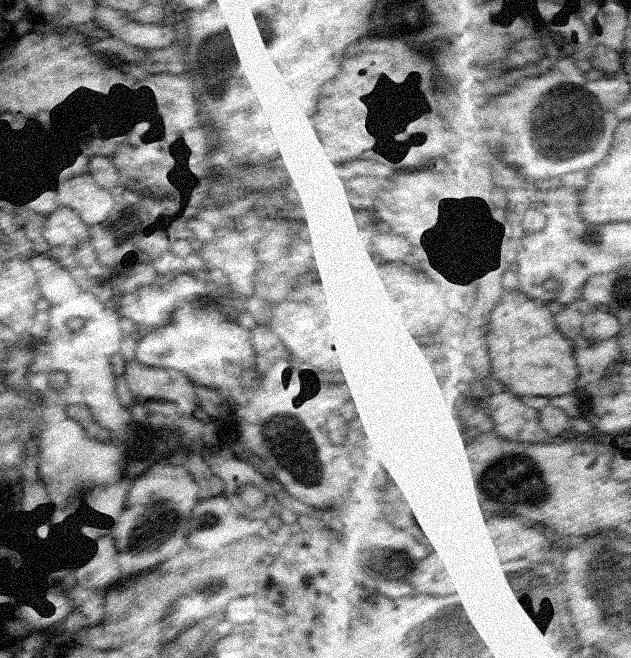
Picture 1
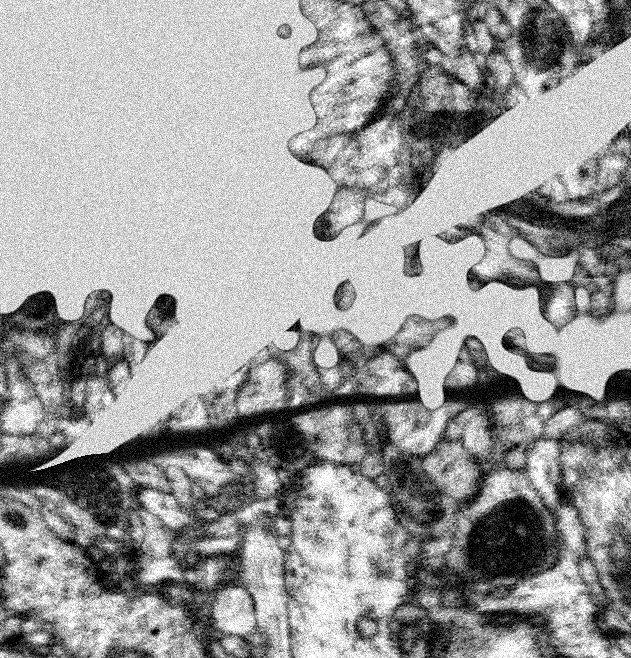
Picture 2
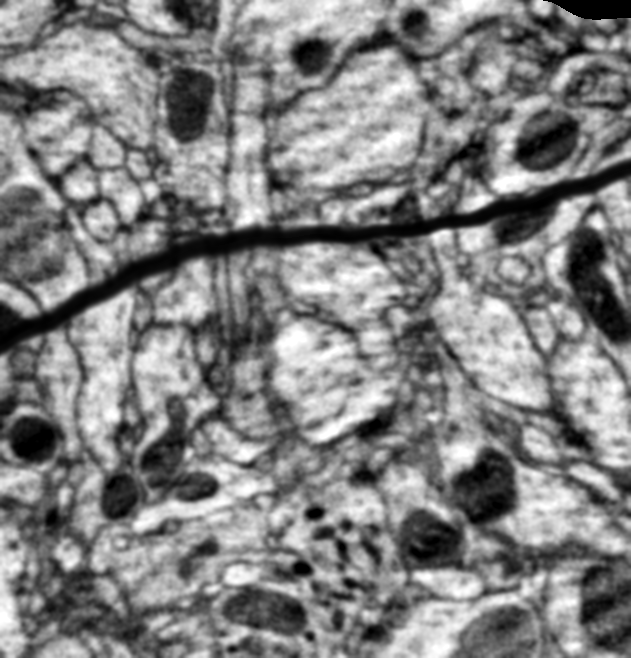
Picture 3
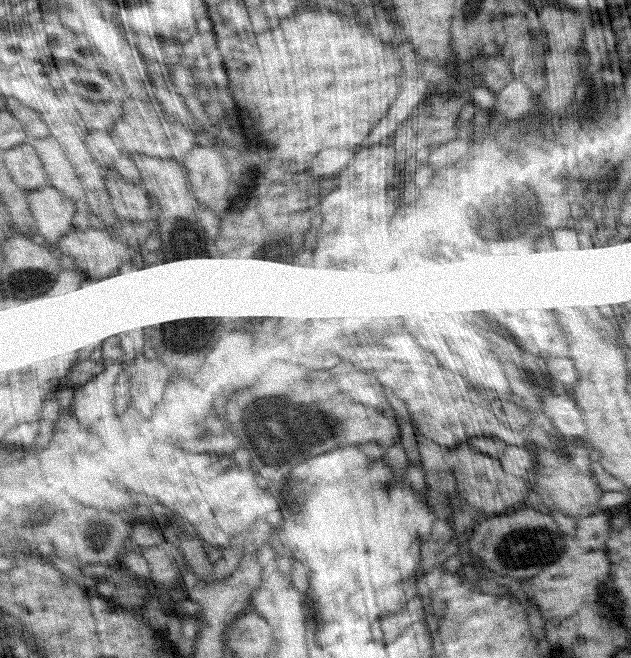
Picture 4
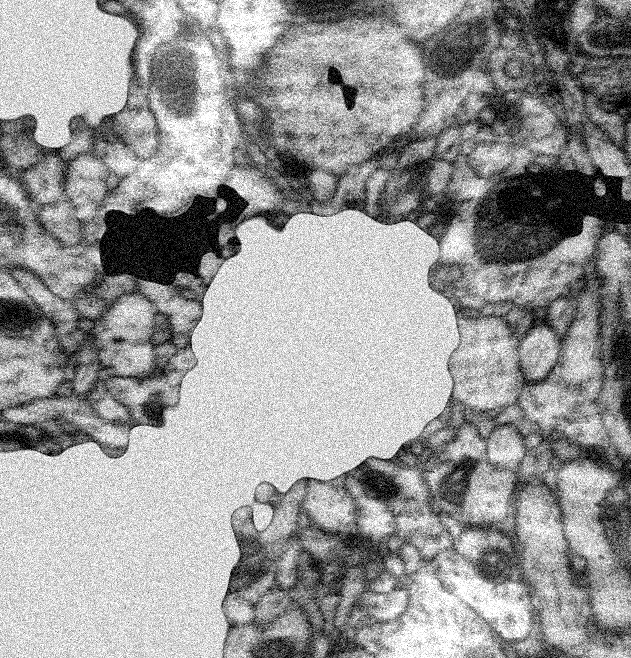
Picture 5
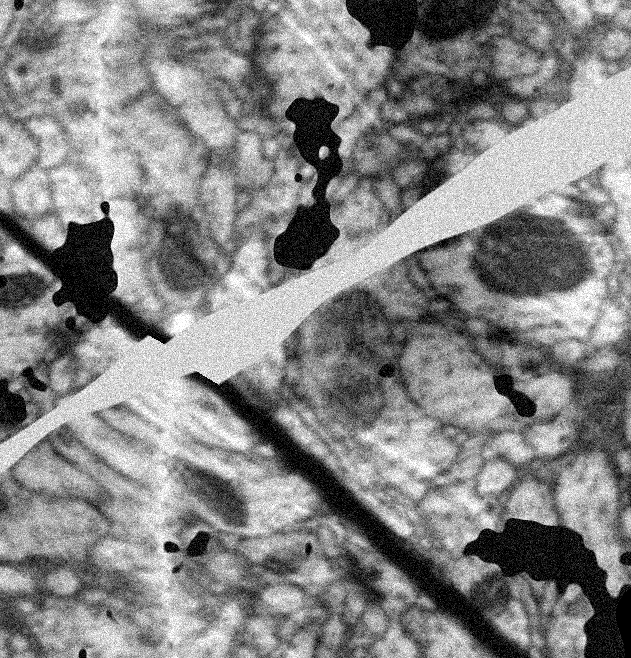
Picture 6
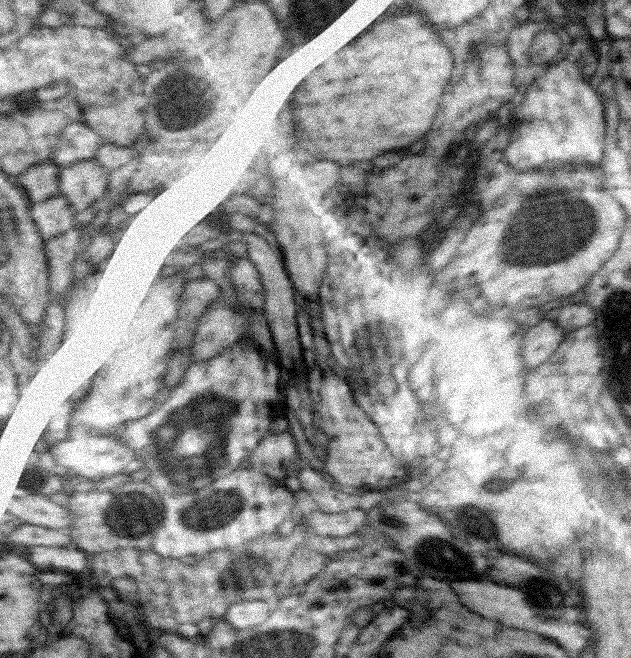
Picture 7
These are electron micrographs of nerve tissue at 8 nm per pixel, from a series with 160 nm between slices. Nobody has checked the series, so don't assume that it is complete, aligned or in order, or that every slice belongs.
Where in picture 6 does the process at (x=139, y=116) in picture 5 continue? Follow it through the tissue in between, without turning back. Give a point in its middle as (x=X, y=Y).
(x=184, y=275)

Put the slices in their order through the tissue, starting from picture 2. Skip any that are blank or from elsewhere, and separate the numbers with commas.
2, 4, 6, 5, 7, 3, 1

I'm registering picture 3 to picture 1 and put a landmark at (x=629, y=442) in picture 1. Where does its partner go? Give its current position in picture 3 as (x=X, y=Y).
(x=621, y=476)

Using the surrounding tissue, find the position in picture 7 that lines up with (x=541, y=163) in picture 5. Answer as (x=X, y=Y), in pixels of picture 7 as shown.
(x=572, y=160)

